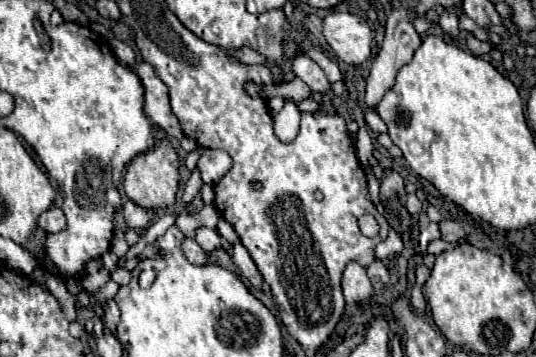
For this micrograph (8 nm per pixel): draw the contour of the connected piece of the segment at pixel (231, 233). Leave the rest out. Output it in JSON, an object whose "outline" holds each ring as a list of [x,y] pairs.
{"outline":[[[220,219],[220,221],[218,221],[218,227],[216,227],[216,229],[218,229],[218,233],[220,233],[220,235],[222,235],[226,241],[230,241],[232,245],[238,241],[238,235],[236,235],[234,227],[232,227],[232,225],[230,225],[226,219]]]}

